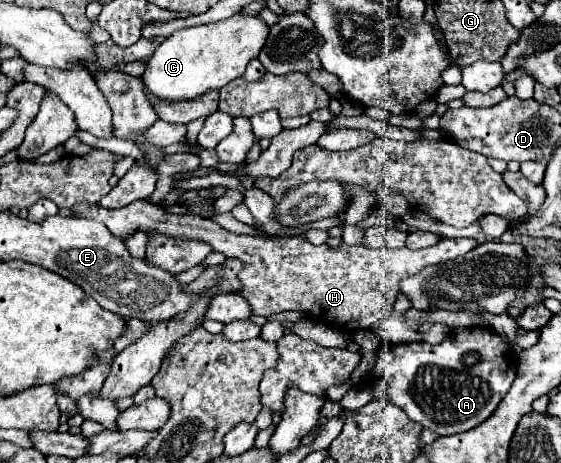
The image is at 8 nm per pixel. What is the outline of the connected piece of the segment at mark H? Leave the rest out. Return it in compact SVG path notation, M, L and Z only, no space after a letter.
M147 199L143 201L135 201L129 203L127 207L121 207L119 211L107 211L105 207L99 205L89 205L89 203L81 203L79 207L73 207L73 213L77 217L87 217L87 219L95 219L99 223L103 223L115 237L119 239L129 239L137 229L143 233L161 233L161 235L171 235L171 237L179 237L179 239L199 239L209 243L215 251L221 251L225 257L237 257L243 259L245 269L239 273L241 279L241 295L249 301L251 309L255 315L261 317L271 317L275 313L281 311L305 311L311 317L315 317L317 323L355 323L359 329L369 329L373 325L377 325L383 317L387 317L393 311L393 303L399 295L399 281L415 275L417 271L421 271L427 265L437 265L455 257L465 255L467 251L471 251L475 245L479 245L475 239L441 239L437 245L427 247L427 249L371 249L365 245L347 245L341 243L339 247L329 247L329 245L313 245L309 243L303 235L295 235L295 237L281 237L281 239L261 239L261 237L249 237L249 235L235 235L223 227L219 227L217 223L203 219L199 215L175 215L171 213L167 207L163 205L155 205L149 203Z

